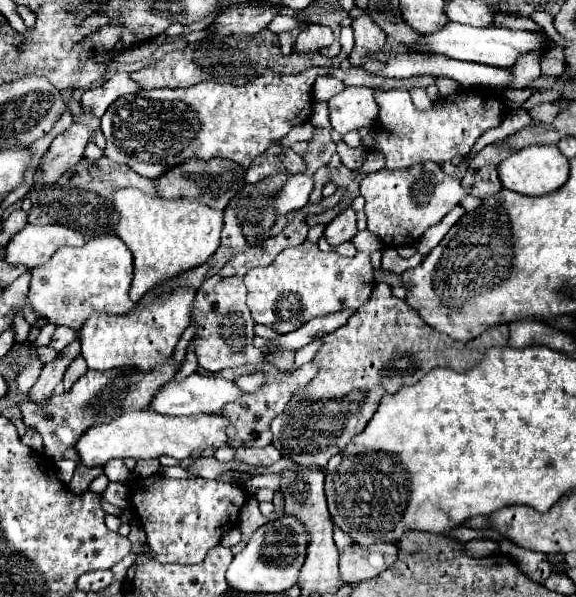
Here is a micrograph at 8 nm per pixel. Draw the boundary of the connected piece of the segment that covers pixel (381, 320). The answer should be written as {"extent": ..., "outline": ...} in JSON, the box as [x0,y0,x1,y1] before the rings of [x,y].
{"extent":[271,284,509,468],"outline":[[[375,284],[367,304],[363,304],[363,308],[359,308],[349,318],[349,322],[345,326],[323,336],[323,346],[319,348],[319,352],[315,356],[315,362],[319,364],[319,374],[307,386],[305,396],[293,398],[287,404],[285,412],[279,414],[271,422],[273,444],[275,444],[275,448],[279,448],[281,456],[285,456],[301,466],[317,464],[317,466],[325,468],[327,462],[335,454],[339,454],[355,434],[363,432],[363,428],[375,414],[383,396],[399,392],[407,384],[415,384],[435,366],[451,368],[455,372],[465,372],[465,370],[473,368],[483,358],[487,348],[507,346],[507,338],[509,338],[507,324],[505,326],[497,324],[497,326],[491,326],[487,332],[483,332],[479,338],[469,340],[467,344],[451,340],[447,334],[441,334],[435,328],[431,328],[429,324],[425,324],[421,320],[421,316],[411,306],[405,304],[405,300],[395,298],[387,284]]]}

